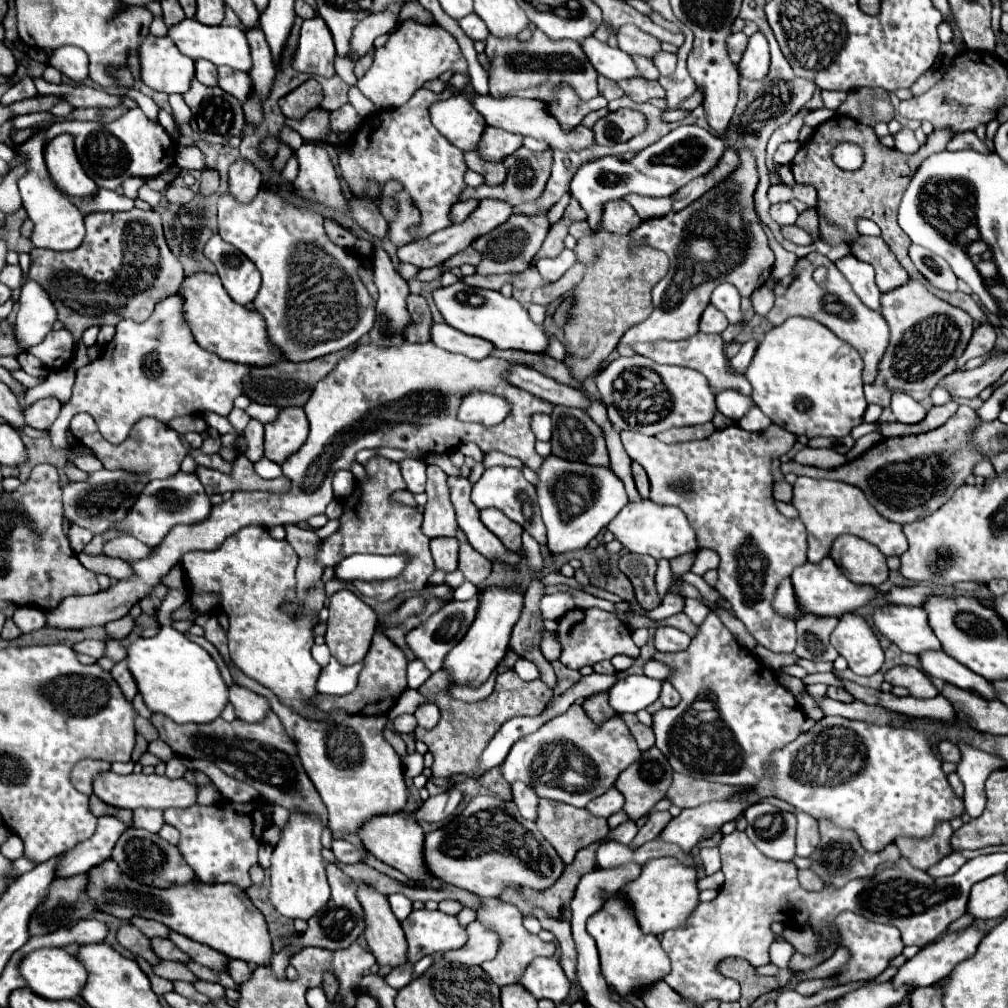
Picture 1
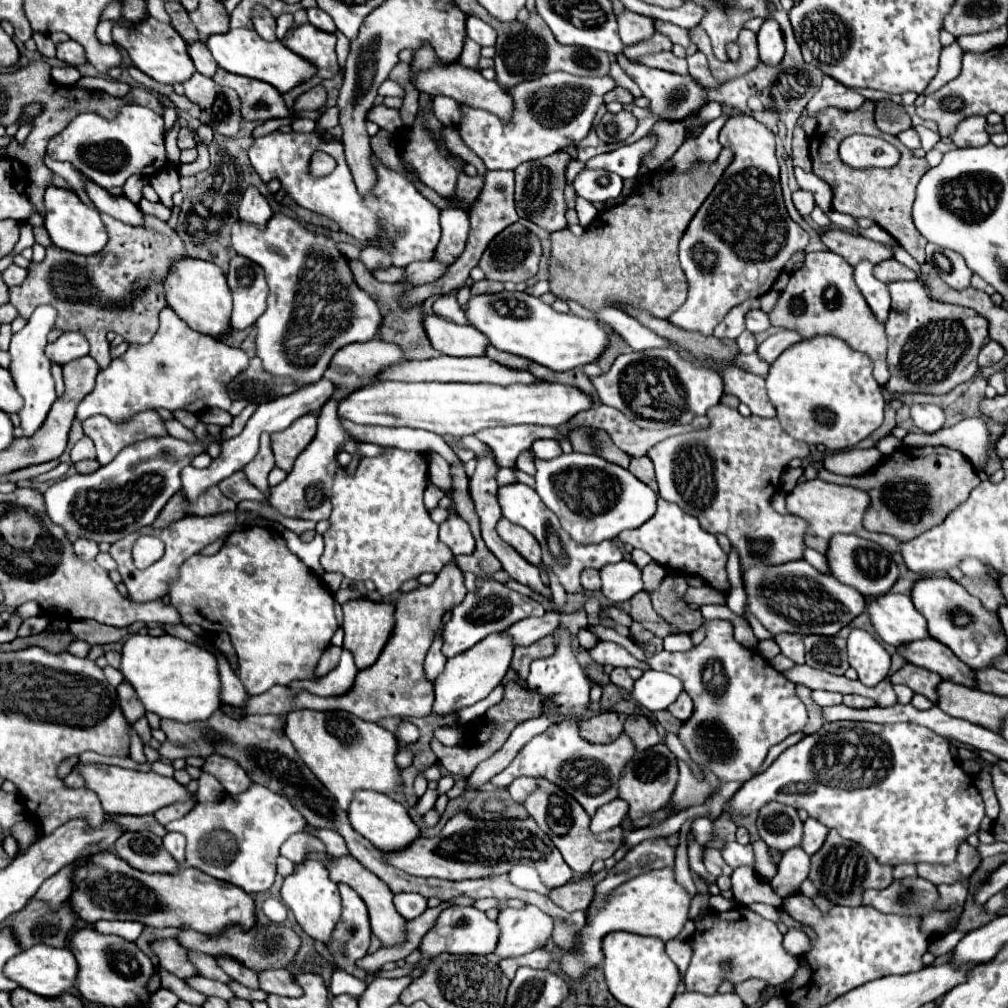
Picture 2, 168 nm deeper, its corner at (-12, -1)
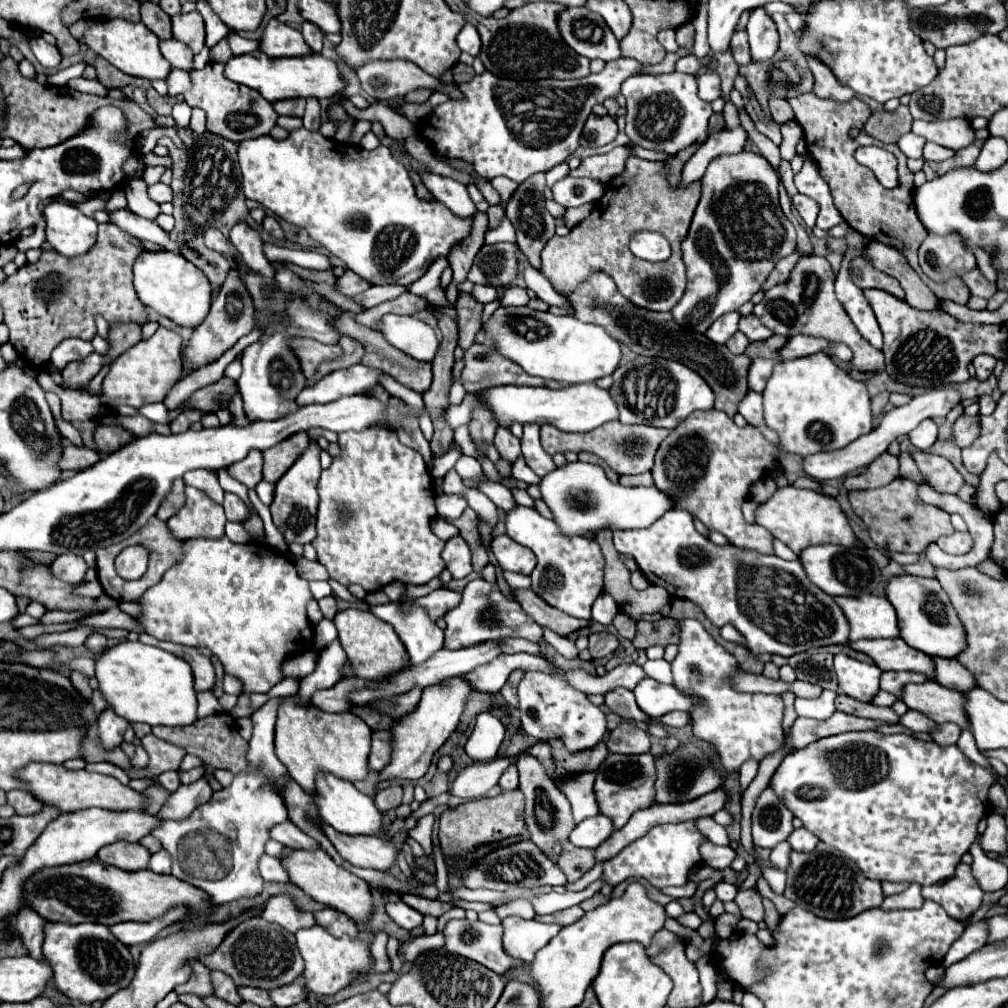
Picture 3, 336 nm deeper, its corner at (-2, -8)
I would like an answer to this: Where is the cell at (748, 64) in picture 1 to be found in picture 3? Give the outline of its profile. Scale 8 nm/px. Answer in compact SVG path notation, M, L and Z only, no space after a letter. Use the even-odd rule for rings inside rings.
M758 7L750 11L748 19L748 39L754 61L770 59L778 49L778 31L766 9Z

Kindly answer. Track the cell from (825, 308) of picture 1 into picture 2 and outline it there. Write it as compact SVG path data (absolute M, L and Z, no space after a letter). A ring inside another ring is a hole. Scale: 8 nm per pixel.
M826 250L826 252L810 252L806 254L804 266L792 272L788 286L782 290L778 306L768 314L772 326L794 330L802 334L802 338L812 338L818 334L832 334L842 338L854 350L870 356L874 362L874 378L880 386L888 382L886 368L886 330L884 324L870 314L870 306L862 298L856 282L854 268L844 262L842 256Z

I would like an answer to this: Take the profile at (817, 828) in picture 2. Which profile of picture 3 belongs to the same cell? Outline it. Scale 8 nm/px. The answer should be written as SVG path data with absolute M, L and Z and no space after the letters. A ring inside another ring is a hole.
M800 827L800 829L794 829L788 837L788 843L792 845L794 851L800 851L800 853L810 853L812 849L816 849L818 845L818 837L812 835L808 829Z

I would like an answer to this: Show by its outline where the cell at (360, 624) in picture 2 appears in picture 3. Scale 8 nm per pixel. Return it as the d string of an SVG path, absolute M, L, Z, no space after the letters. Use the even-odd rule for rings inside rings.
M346 609L334 617L334 625L338 629L338 639L352 663L352 669L362 679L384 679L398 673L402 667L408 665L408 651L404 649L402 641L396 637L394 629L380 621L370 611L362 609Z

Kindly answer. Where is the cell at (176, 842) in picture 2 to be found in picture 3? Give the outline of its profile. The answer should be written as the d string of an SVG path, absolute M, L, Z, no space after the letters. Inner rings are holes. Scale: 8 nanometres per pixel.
M164 849L158 851L158 853L154 853L154 855L150 857L150 865L148 865L148 869L154 871L154 873L168 875L168 873L170 873L170 857L168 857L168 853L166 853Z

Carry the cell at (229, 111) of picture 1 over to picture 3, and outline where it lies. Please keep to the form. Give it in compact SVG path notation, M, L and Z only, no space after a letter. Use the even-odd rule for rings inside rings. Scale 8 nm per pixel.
M172 69L166 77L166 85L168 85L168 93L170 95L178 95L190 89L190 75L188 71L180 71L180 69Z

